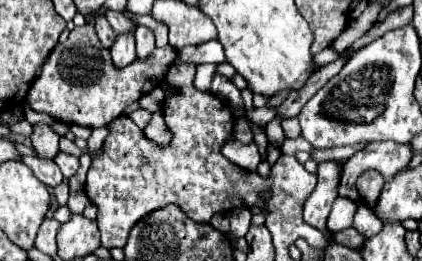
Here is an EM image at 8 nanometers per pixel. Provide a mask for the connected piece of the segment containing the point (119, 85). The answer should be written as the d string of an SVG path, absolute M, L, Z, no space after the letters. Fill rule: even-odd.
M93 24L73 28L69 38L57 44L43 64L41 76L33 82L27 102L37 112L47 112L63 124L79 124L87 128L103 128L113 118L121 116L125 108L149 94L167 74L169 66L177 60L179 50L173 46L155 48L149 58L137 58L125 68L113 66L111 52L101 46Z

